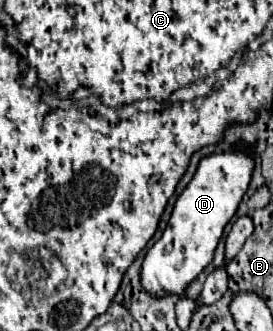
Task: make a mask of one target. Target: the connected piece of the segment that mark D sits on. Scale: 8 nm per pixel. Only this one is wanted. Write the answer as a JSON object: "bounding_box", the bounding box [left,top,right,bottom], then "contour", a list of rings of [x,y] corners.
{"bounding_box":[141,152,253,298],"contour":[[[243,152],[211,154],[199,162],[191,184],[177,198],[163,236],[149,248],[143,260],[141,286],[149,296],[163,298],[167,294],[183,294],[185,288],[203,272],[215,254],[223,228],[237,212],[237,206],[251,180],[251,172],[253,158]]]}

